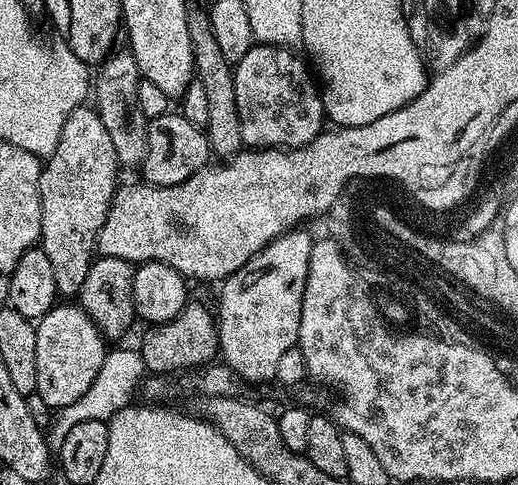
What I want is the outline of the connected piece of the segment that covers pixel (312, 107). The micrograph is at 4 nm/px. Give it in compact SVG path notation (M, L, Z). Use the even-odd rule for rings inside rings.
M255 44L234 66L236 112L240 112L243 147L255 150L293 148L308 144L322 133L327 117L319 83L311 67L294 54L297 53L293 49L284 46Z

